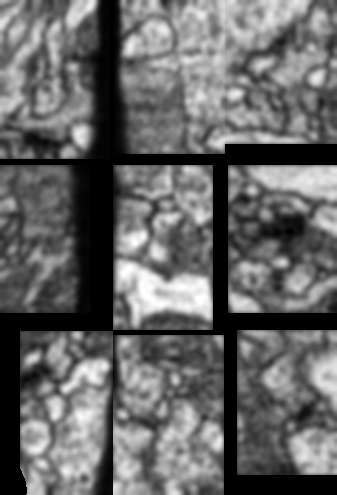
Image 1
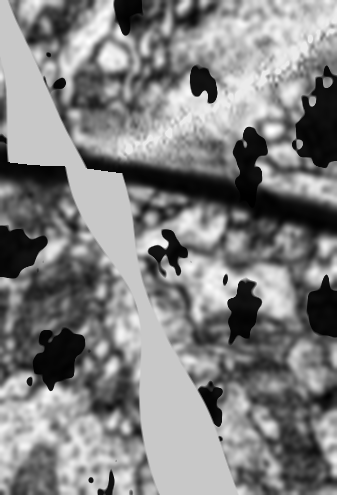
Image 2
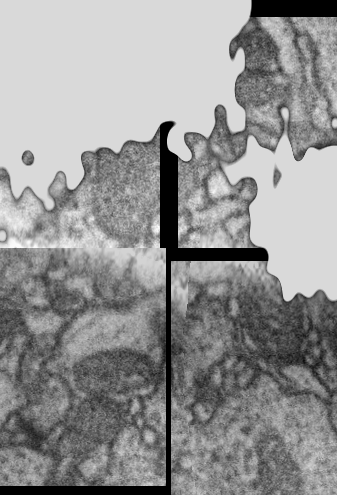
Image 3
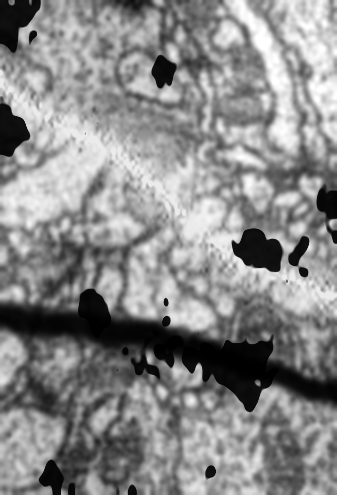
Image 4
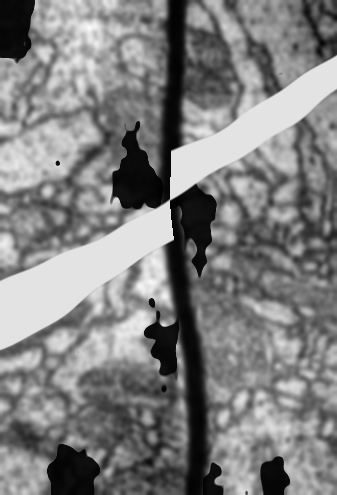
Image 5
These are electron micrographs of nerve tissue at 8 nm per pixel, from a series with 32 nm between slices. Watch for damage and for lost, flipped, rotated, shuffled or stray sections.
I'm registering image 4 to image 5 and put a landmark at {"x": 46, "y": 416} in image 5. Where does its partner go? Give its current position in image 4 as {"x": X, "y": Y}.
{"x": 59, "y": 366}

